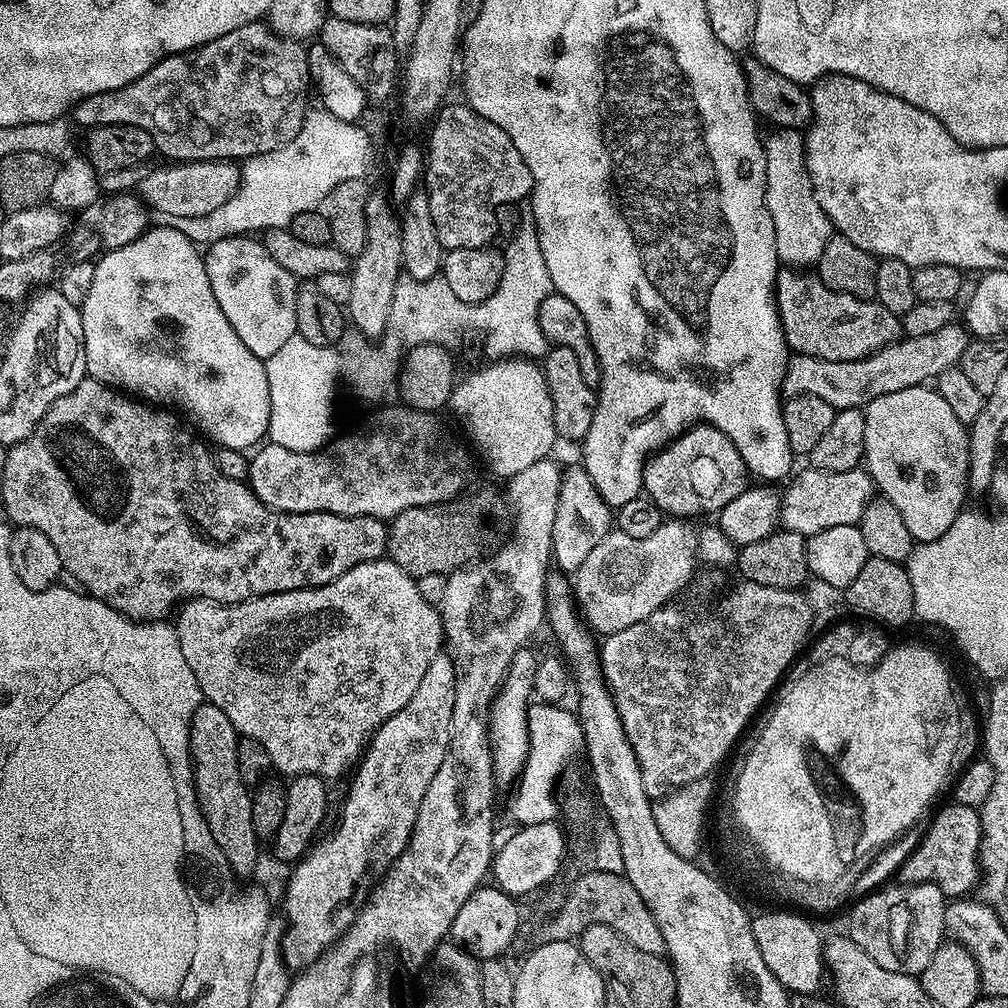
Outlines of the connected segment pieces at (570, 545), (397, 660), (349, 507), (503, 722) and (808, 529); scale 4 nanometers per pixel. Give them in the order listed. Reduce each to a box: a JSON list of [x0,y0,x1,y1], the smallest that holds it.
[[552,466,614,574],[174,558,444,778],[246,411,472,522],[488,646,538,785],[780,467,874,538]]

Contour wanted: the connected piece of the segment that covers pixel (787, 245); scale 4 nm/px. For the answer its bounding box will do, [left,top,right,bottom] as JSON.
[764,128,834,270]

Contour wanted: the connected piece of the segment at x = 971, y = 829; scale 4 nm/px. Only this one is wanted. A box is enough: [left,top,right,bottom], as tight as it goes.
[898,802,982,898]

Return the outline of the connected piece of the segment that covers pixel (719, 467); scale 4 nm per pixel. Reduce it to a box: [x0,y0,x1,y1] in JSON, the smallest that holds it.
[643,422,750,518]

